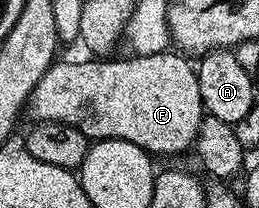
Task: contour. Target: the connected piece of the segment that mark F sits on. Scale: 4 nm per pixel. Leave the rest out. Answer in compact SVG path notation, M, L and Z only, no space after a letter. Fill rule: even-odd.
M171 53L135 54L134 56L130 56L131 58L121 59L120 62L115 59L115 56L108 57L106 60L91 60L95 62L62 62L62 60L56 60L33 88L25 105L26 113L31 113L35 117L34 121L36 123L60 122L61 124L69 124L73 128L77 128L89 140L98 140L101 138L129 140L129 144L137 144L137 148L147 151L152 156L158 156L158 154L179 154L182 150L190 151L195 145L195 137L201 128L201 120L205 116L203 101L201 100L201 84L199 83L199 75L196 67L192 63L190 66L186 62L188 59L182 53Z

